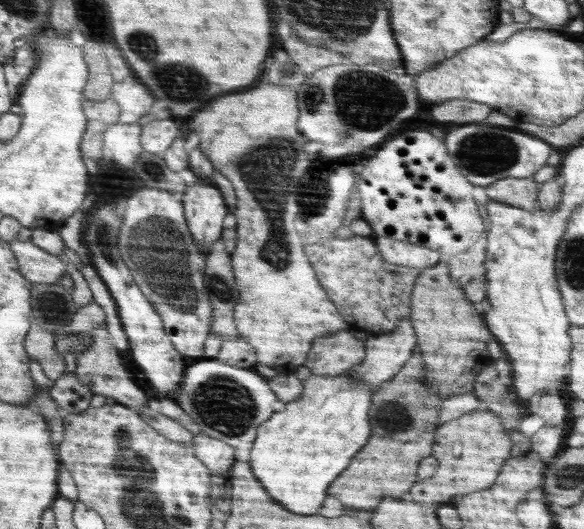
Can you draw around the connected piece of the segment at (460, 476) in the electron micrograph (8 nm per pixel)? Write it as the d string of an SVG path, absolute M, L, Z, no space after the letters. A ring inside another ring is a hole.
M485 406L438 426L432 447L432 455L438 461L437 469L428 480L412 485L410 494L414 502L436 511L438 504L451 502L450 498L457 494L463 496L488 488L496 480L504 461L511 456L511 434Z

